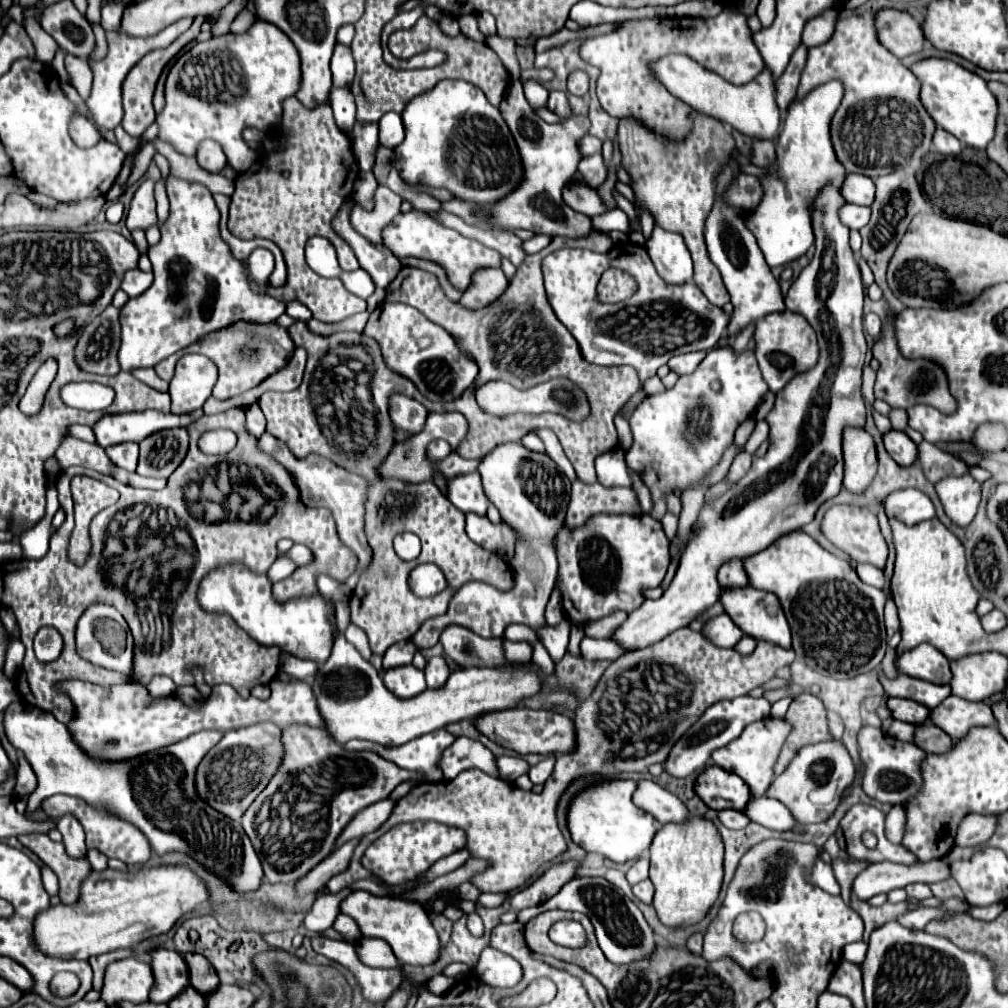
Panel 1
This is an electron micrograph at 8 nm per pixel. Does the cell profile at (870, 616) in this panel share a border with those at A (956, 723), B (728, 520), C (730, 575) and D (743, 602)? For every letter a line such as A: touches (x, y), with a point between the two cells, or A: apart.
A: apart
B: touches (770, 543)
C: touches (745, 571)
D: touches (780, 606)

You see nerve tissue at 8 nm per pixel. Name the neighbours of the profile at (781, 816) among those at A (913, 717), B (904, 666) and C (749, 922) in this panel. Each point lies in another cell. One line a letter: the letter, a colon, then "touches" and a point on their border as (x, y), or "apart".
A: apart
B: apart
C: apart

